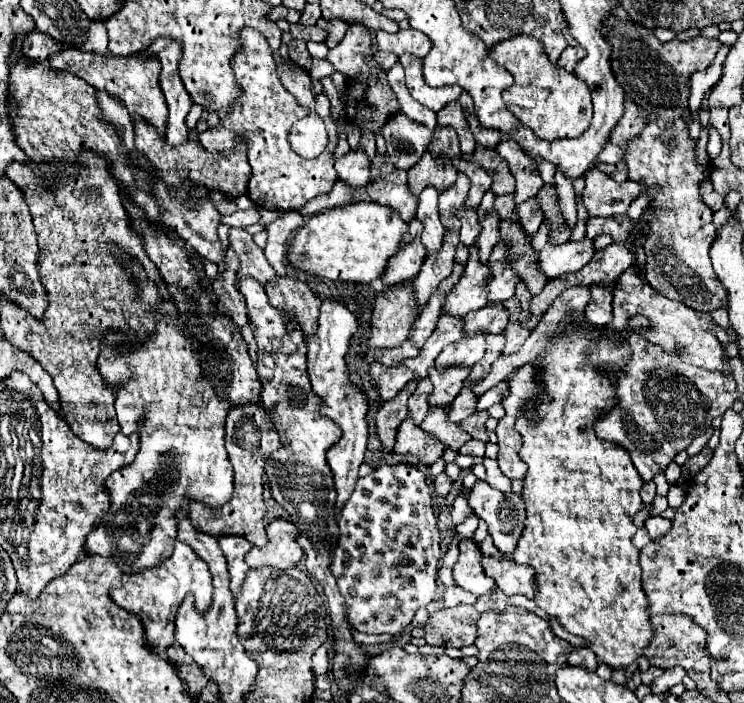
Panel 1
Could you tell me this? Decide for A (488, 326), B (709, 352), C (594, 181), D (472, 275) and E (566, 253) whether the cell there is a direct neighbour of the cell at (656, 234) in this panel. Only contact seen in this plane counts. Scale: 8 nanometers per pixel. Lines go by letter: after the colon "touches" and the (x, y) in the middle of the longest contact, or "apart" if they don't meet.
A: apart
B: touches (672, 298)
C: touches (639, 182)
D: apart
E: apart

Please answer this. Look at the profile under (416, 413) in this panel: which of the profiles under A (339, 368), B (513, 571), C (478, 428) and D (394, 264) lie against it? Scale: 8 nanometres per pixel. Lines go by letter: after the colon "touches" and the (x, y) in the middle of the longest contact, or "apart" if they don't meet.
A: apart
B: apart
C: apart
D: apart

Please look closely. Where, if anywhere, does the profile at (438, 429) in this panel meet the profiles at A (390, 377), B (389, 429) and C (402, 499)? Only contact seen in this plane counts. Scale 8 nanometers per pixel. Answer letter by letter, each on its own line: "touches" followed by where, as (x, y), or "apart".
A: apart
B: apart
C: apart

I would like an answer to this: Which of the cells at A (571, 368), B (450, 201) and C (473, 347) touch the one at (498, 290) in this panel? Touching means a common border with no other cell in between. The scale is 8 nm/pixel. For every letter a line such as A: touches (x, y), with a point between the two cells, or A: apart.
A: apart
B: apart
C: apart

